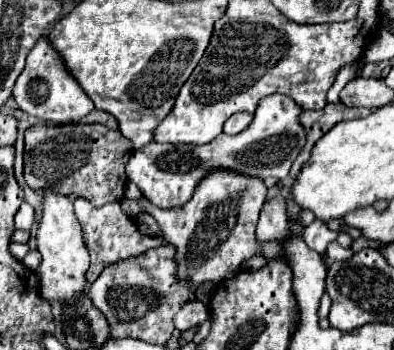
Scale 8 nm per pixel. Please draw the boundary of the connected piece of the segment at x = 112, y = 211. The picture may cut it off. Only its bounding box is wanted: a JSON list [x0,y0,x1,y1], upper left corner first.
[74,198,162,282]

